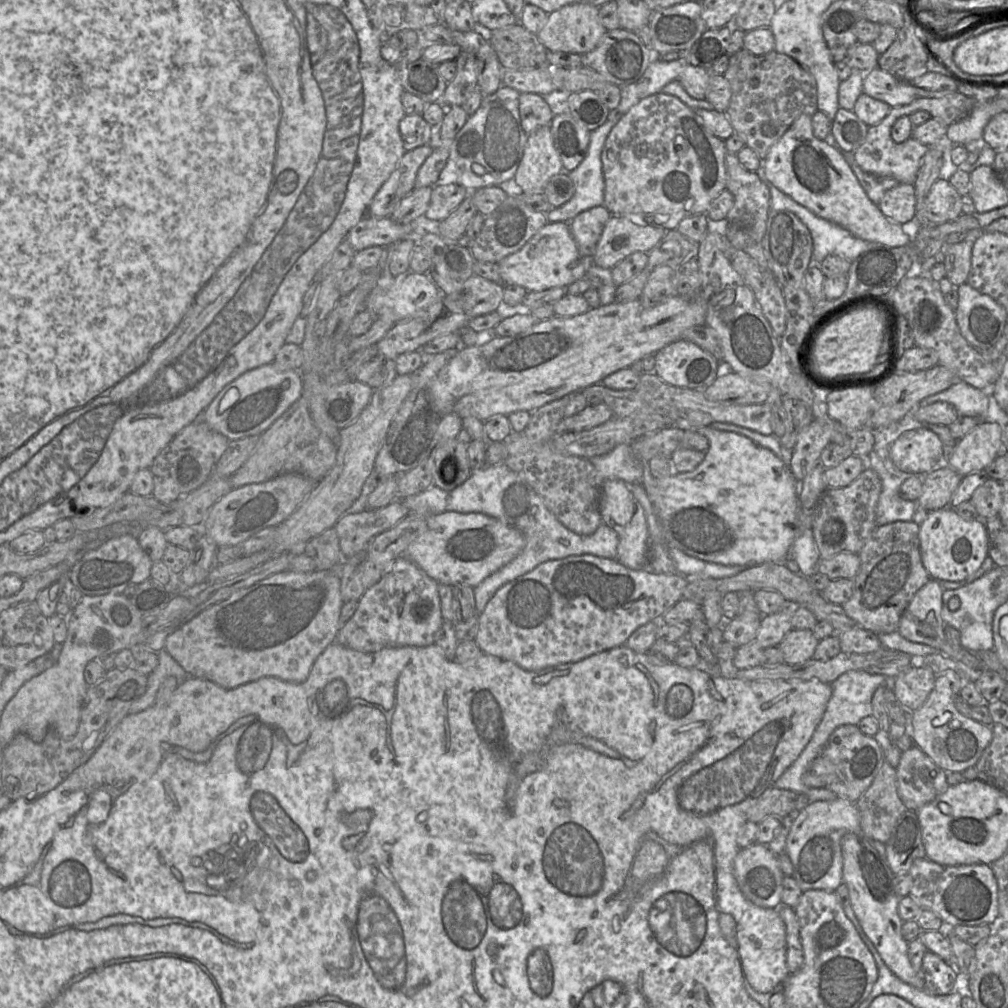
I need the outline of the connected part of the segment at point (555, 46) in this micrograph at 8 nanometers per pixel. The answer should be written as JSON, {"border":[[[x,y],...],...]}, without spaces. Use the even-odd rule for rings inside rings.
{"border":[[[573,3],[548,14],[537,36],[547,51],[586,54],[596,48],[605,27],[599,22],[598,8]]]}

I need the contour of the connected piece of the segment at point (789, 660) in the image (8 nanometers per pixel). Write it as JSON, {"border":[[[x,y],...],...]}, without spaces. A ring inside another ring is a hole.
{"border":[[[792,629],[780,642],[778,647],[785,664],[803,664],[813,657],[818,640],[810,629]]]}

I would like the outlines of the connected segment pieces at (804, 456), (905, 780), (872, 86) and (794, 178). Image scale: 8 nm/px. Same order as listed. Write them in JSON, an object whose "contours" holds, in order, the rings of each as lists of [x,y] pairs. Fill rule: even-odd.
{"contours":[[[[816,419],[801,430],[790,452],[790,470],[798,482],[819,463],[821,452],[828,443],[830,428],[824,428]]],[[[915,745],[902,752],[895,769],[898,796],[909,810],[932,802],[949,786],[946,771]]],[[[879,67],[864,74],[862,90],[891,108],[910,104],[917,98],[912,83],[902,81]]],[[[802,114],[792,123],[783,136],[771,146],[763,160],[763,166],[766,178],[776,188],[818,217],[845,228],[856,237],[888,247],[904,246],[911,241],[911,225],[900,225],[887,218],[879,206],[868,198],[844,154],[829,140],[819,140],[814,136],[811,116]]]]}

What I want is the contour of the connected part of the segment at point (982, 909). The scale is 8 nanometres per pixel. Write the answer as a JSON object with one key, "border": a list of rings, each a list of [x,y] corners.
{"border":[[[927,858],[916,859],[910,867],[910,897],[921,909],[936,914],[948,928],[958,925],[990,925],[999,916],[998,884],[990,865],[940,865]]]}

